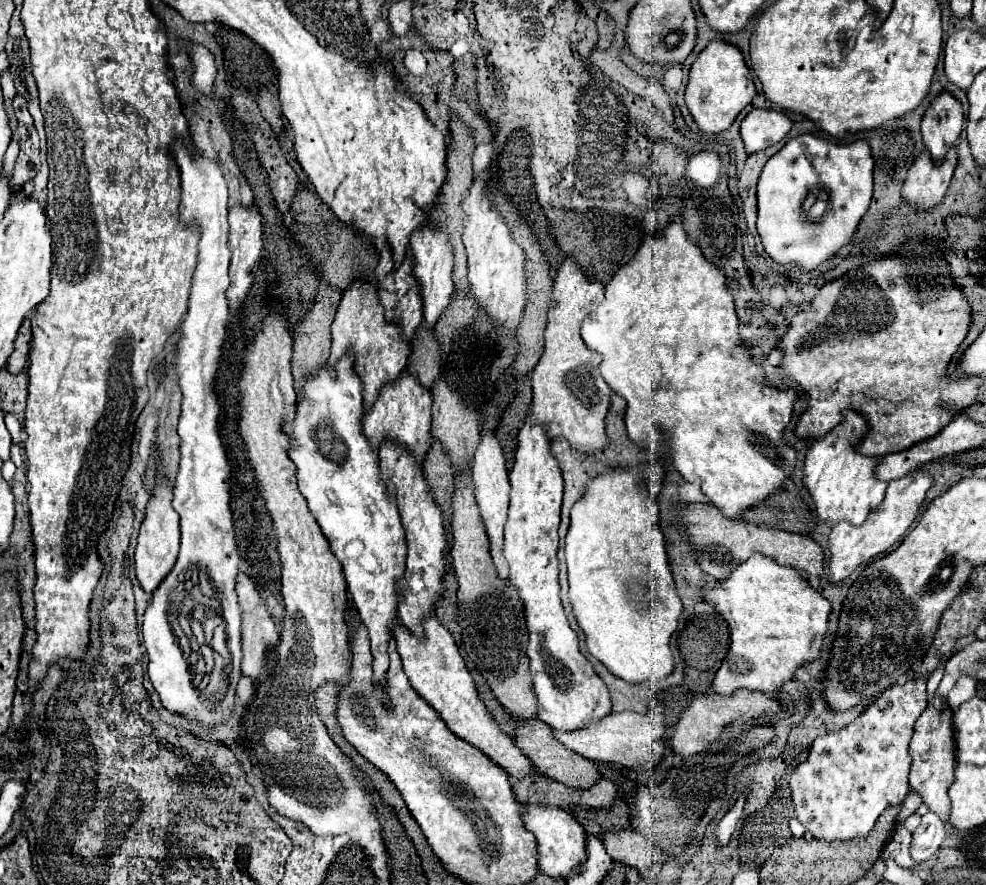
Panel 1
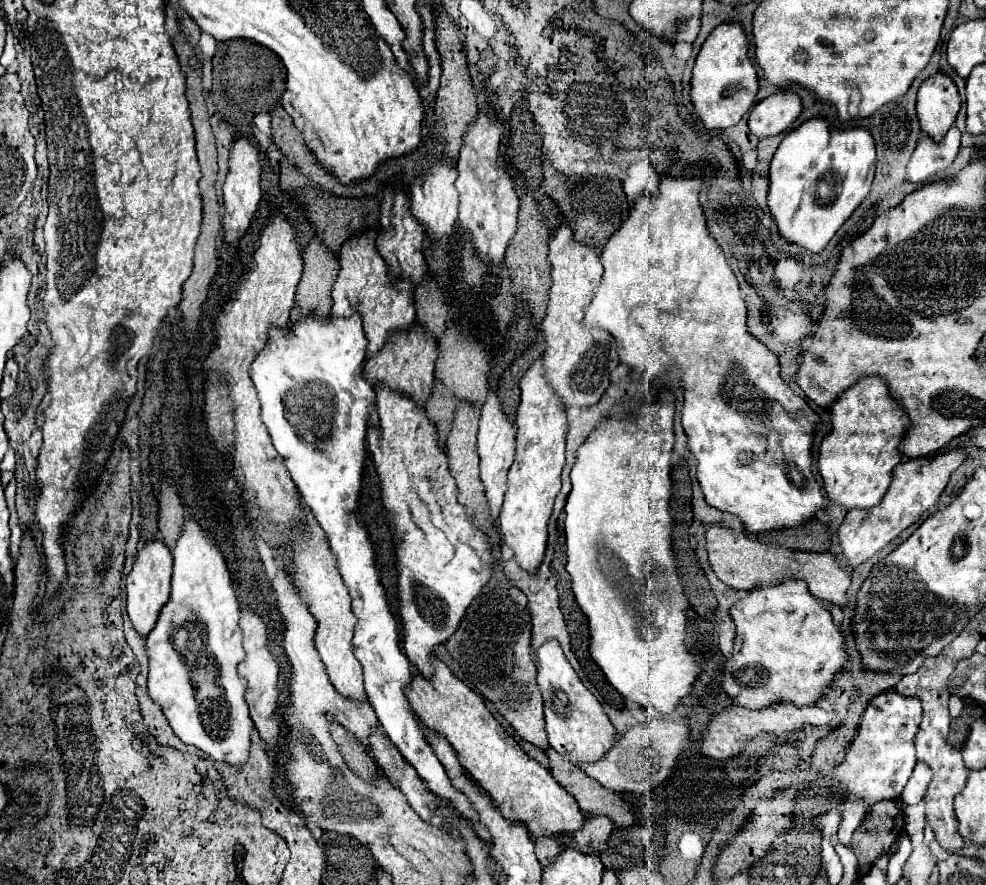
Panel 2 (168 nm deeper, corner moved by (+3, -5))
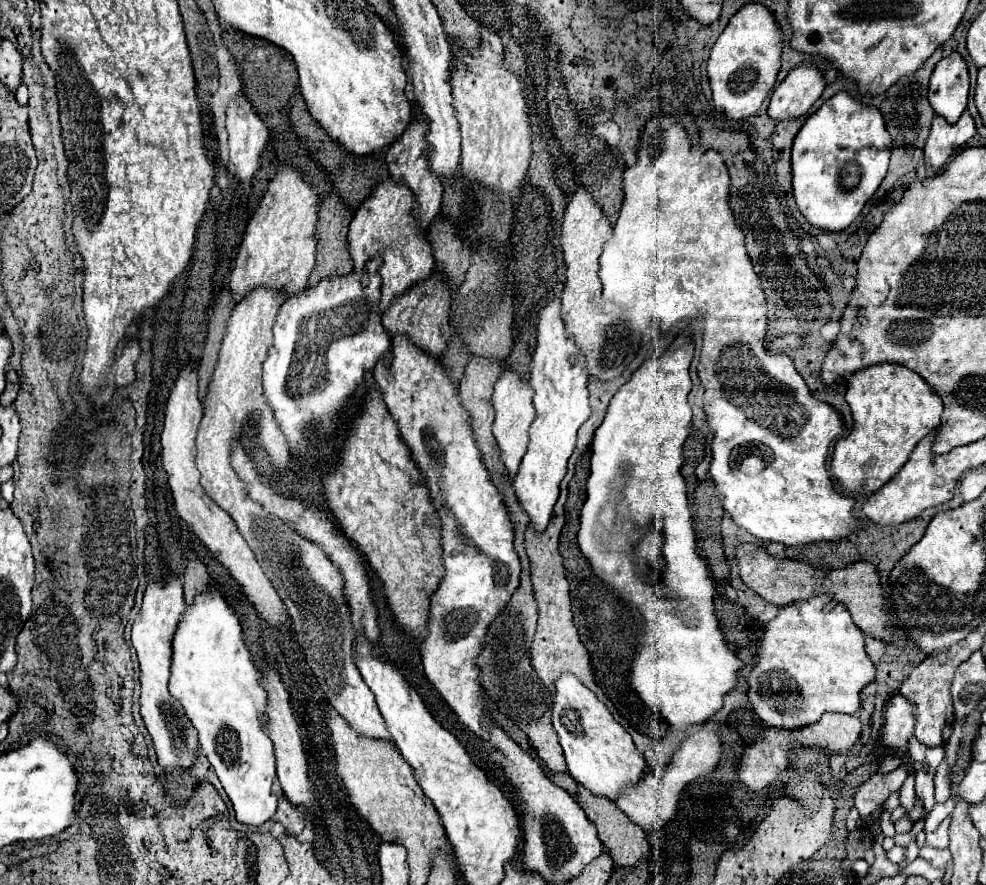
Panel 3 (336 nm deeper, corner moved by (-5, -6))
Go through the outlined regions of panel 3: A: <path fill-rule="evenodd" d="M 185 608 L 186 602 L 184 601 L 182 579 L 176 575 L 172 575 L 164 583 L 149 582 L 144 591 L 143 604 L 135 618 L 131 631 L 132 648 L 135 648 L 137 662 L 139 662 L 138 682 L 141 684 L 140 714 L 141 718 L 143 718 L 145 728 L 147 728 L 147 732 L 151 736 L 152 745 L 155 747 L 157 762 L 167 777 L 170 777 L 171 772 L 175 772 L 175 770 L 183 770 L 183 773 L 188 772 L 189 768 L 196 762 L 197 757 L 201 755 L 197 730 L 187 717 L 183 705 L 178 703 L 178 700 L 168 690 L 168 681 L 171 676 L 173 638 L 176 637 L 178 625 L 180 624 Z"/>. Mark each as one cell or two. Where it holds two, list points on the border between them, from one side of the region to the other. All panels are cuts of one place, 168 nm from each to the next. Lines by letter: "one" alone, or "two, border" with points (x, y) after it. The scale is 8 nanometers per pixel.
A: one

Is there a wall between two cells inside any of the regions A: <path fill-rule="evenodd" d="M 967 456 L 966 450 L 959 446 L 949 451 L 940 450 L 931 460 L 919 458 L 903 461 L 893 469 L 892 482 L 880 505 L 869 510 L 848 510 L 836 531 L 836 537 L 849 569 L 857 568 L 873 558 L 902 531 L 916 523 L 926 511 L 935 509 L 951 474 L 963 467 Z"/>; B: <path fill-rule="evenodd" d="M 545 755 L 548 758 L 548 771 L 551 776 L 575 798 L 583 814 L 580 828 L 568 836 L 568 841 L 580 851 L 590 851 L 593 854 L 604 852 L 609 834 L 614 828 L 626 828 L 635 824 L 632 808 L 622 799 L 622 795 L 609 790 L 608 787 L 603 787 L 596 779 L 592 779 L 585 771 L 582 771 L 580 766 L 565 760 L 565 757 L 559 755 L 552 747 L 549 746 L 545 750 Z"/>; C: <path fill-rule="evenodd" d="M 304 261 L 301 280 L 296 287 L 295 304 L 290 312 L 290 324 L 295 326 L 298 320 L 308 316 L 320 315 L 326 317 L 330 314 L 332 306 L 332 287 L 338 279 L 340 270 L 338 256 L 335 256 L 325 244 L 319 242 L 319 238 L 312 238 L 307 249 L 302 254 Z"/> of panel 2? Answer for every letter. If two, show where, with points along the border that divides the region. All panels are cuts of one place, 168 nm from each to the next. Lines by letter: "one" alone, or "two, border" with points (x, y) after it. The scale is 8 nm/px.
A: one
B: two, border (582, 812), (604, 814), (613, 823), (614, 827)
C: one

